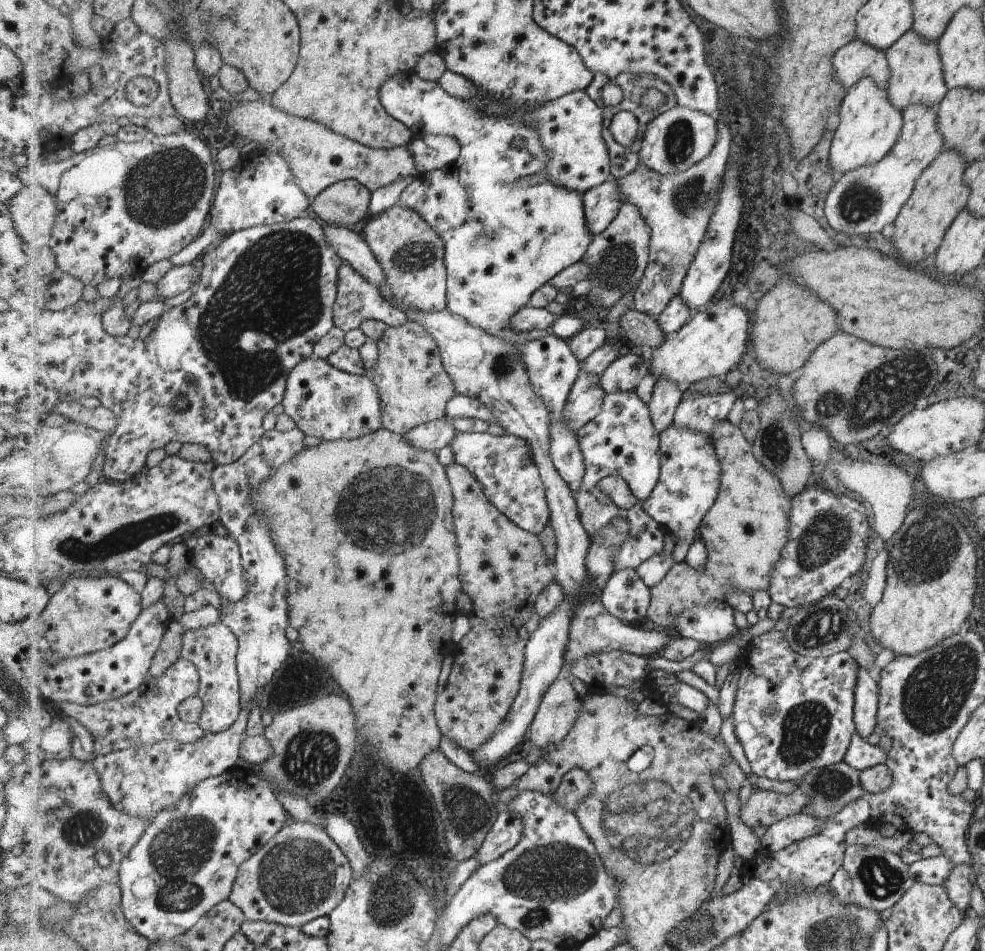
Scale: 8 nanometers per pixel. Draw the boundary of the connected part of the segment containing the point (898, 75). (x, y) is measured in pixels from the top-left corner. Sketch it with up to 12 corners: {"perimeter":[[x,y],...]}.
{"perimeter":[[912,29],[884,51],[889,104],[935,108],[947,94],[937,42]]}

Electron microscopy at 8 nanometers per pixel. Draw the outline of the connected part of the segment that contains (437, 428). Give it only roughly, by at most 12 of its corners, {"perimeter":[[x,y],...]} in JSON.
{"perimeter":[[446,417],[413,428],[405,438],[437,453],[458,432]]}

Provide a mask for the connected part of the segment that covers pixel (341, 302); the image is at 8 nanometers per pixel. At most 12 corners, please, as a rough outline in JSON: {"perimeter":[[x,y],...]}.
{"perimeter":[[344,262],[335,324],[348,333],[365,320],[405,326],[409,316]]}

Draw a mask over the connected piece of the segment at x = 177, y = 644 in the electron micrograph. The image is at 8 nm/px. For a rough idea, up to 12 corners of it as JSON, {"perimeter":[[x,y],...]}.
{"perimeter":[[170,622],[148,678],[159,678],[181,658],[187,628]]}

